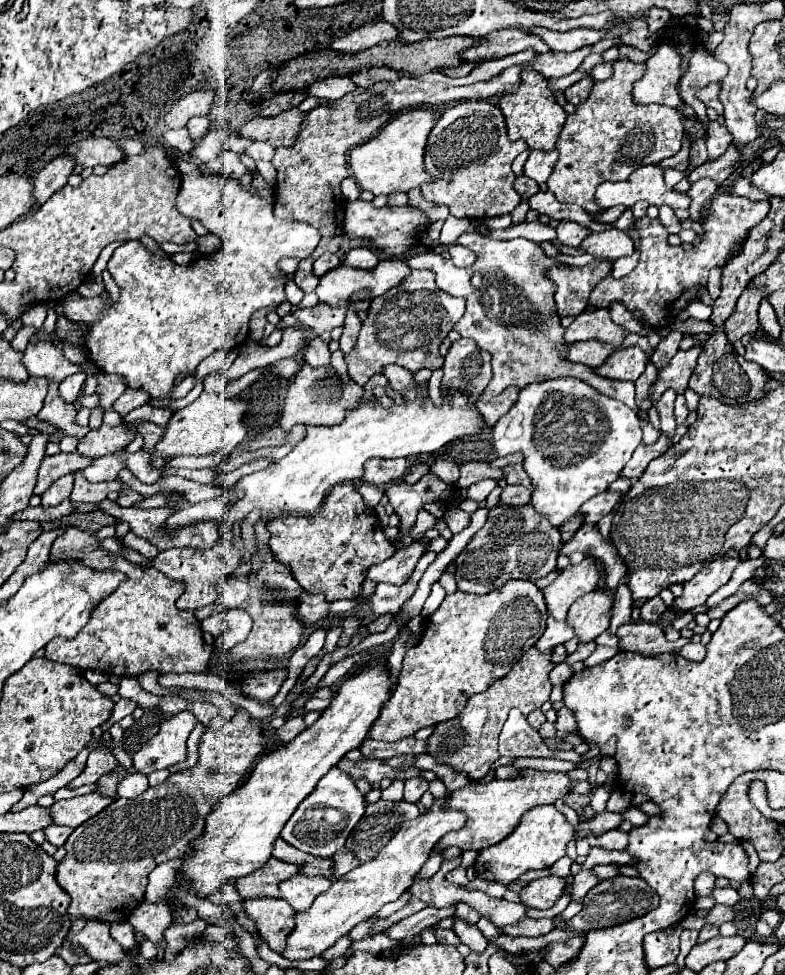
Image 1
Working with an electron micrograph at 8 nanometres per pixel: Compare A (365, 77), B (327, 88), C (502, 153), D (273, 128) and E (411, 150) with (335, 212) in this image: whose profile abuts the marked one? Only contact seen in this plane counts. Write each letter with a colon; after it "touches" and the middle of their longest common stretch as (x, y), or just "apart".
A: touches (375, 83)
B: touches (343, 95)
C: touches (475, 99)
D: touches (297, 135)
E: touches (391, 119)

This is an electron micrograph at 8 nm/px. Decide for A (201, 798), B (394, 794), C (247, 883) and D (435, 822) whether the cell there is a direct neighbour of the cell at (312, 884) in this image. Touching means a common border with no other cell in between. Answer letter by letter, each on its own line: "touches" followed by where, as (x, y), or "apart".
A: apart
B: apart
C: touches (285, 880)
D: touches (315, 898)

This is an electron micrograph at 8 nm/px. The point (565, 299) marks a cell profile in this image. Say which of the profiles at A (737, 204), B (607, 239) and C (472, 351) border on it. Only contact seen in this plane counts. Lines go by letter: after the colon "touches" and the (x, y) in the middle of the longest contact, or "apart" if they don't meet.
A: touches (594, 286)
B: touches (604, 258)
C: apart

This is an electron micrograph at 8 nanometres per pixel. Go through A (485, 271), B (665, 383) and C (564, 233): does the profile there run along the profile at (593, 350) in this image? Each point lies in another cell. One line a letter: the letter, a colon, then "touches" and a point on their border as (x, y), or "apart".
A: touches (577, 362)
B: apart
C: apart

